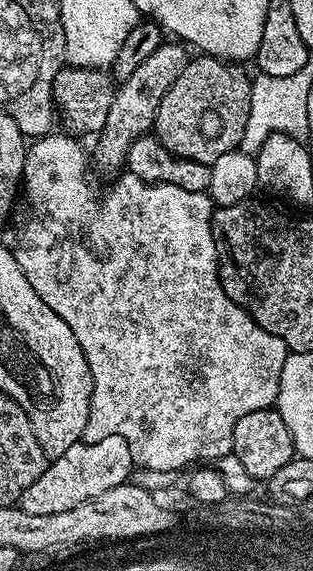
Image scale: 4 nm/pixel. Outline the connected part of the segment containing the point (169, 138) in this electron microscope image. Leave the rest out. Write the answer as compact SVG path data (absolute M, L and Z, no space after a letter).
M204 54L195 58L187 62L177 81L173 81L165 97L161 97L153 134L169 153L209 165L217 161L221 153L236 150L242 144L239 142L243 134L244 139L248 134L252 80L249 75L247 79L238 62Z

